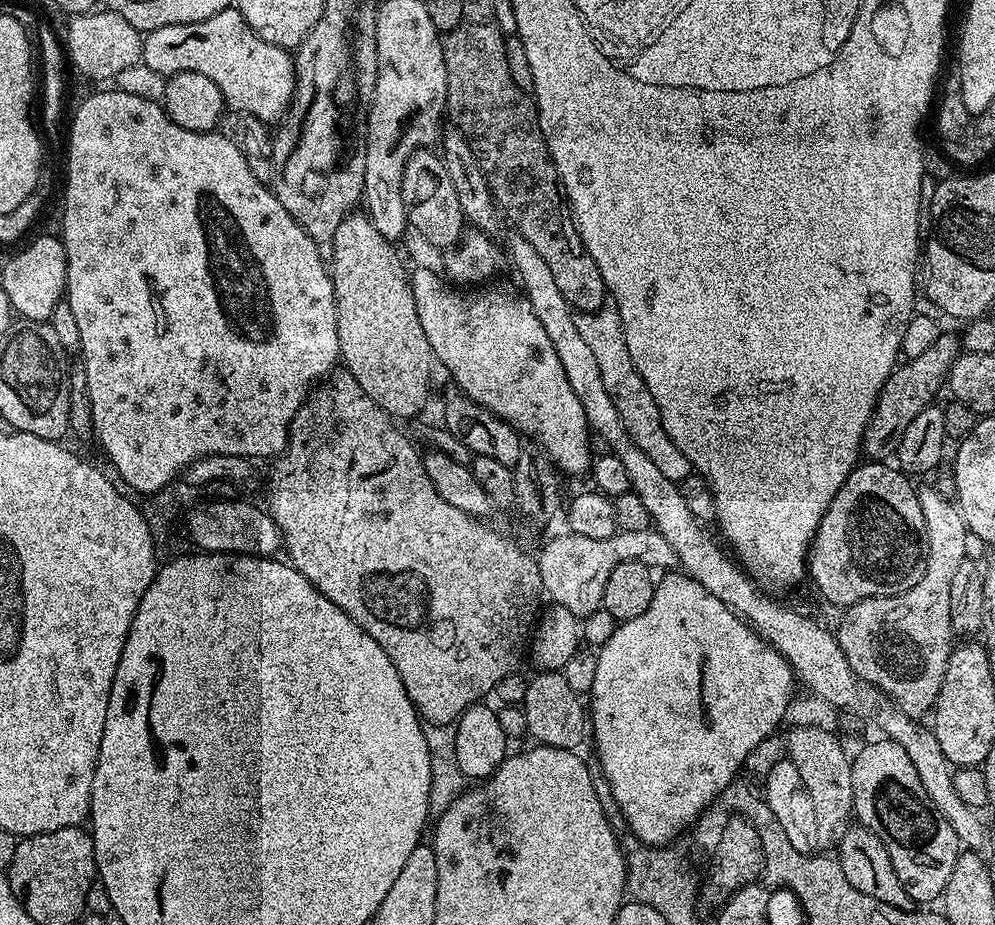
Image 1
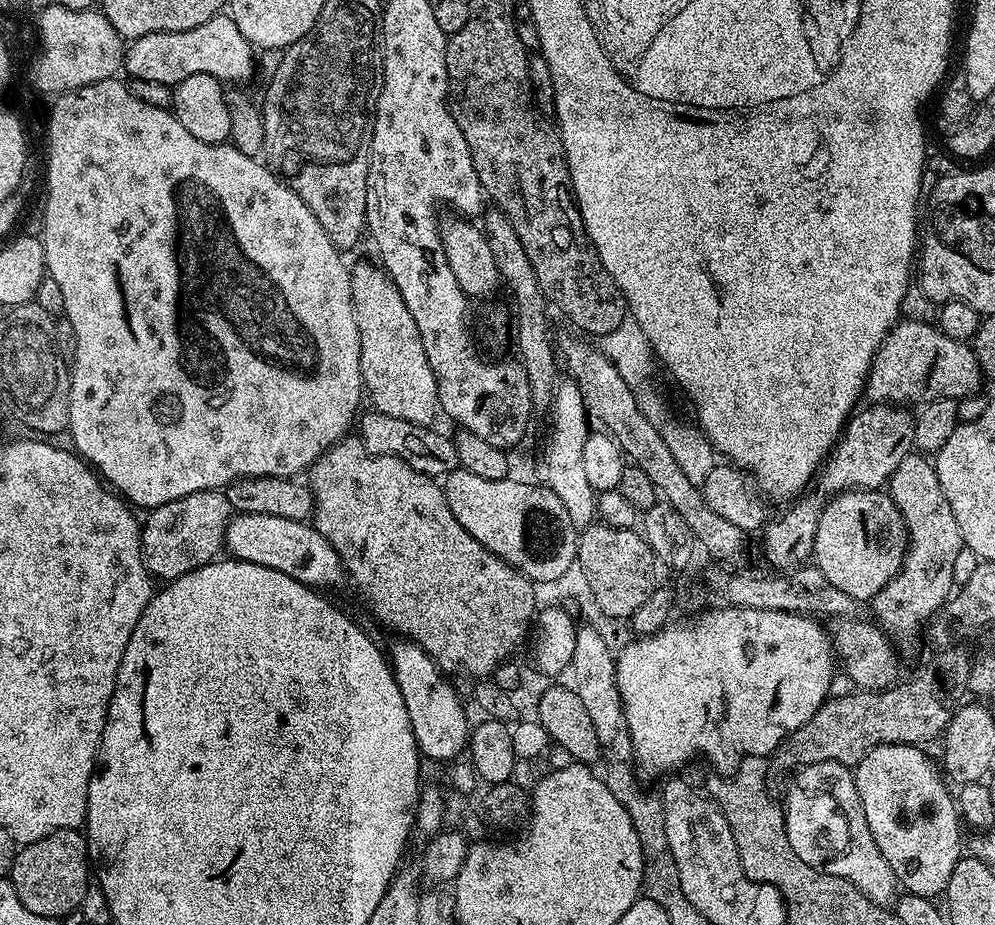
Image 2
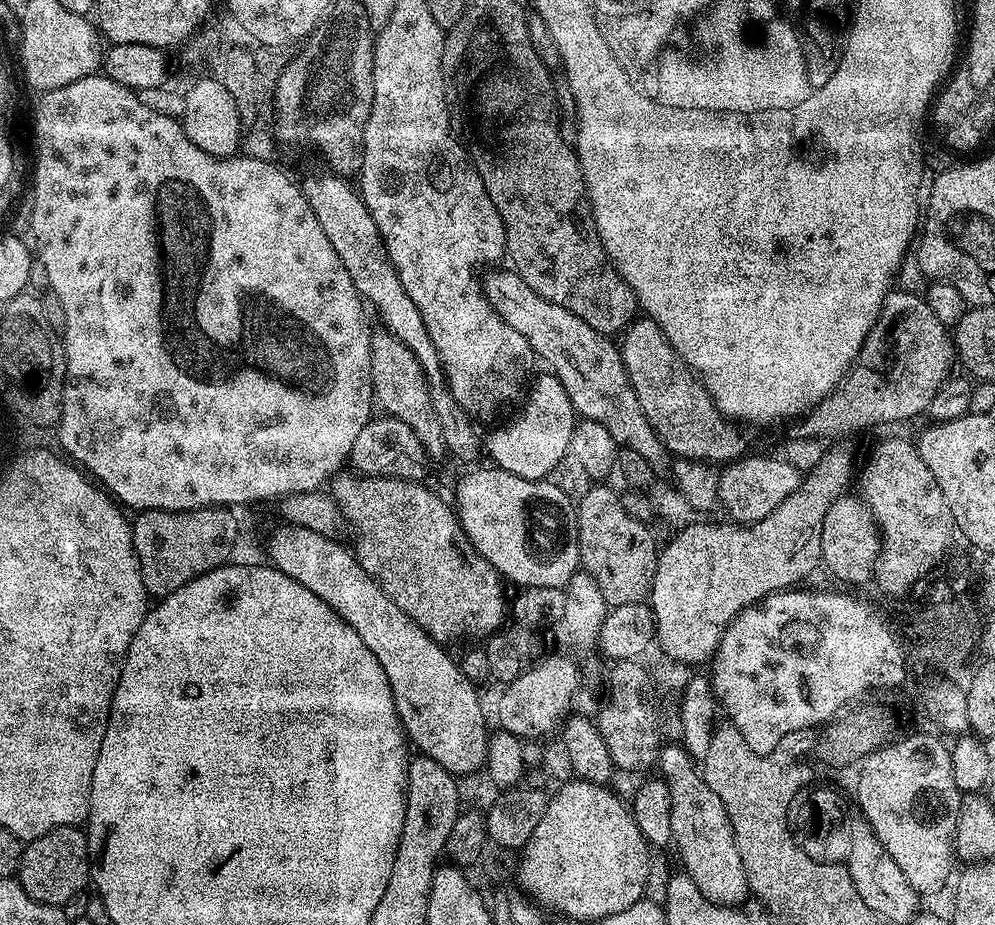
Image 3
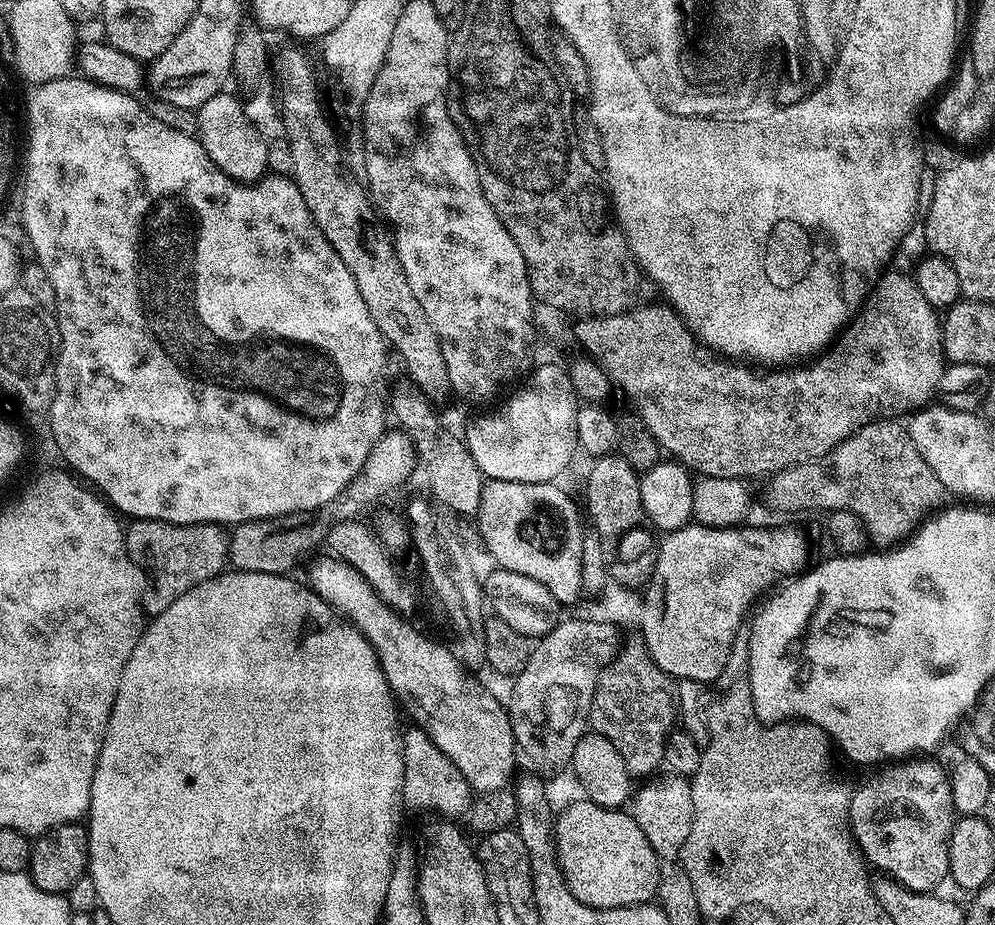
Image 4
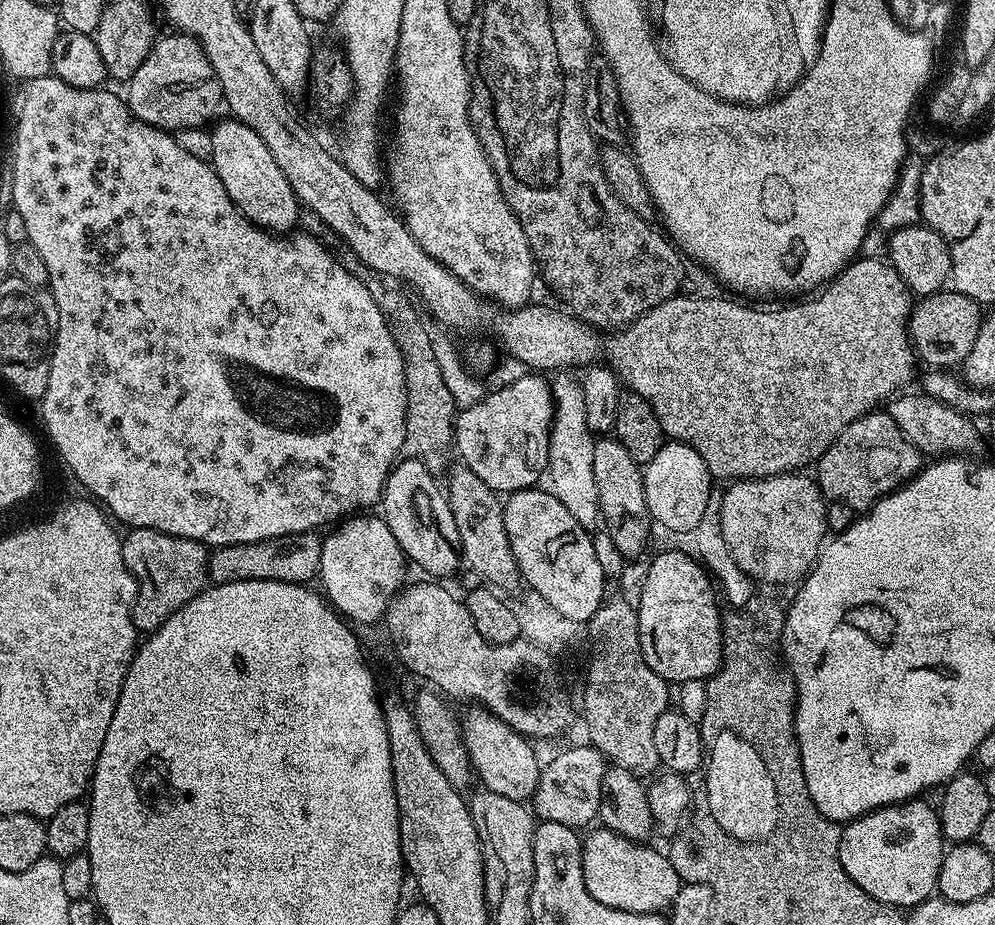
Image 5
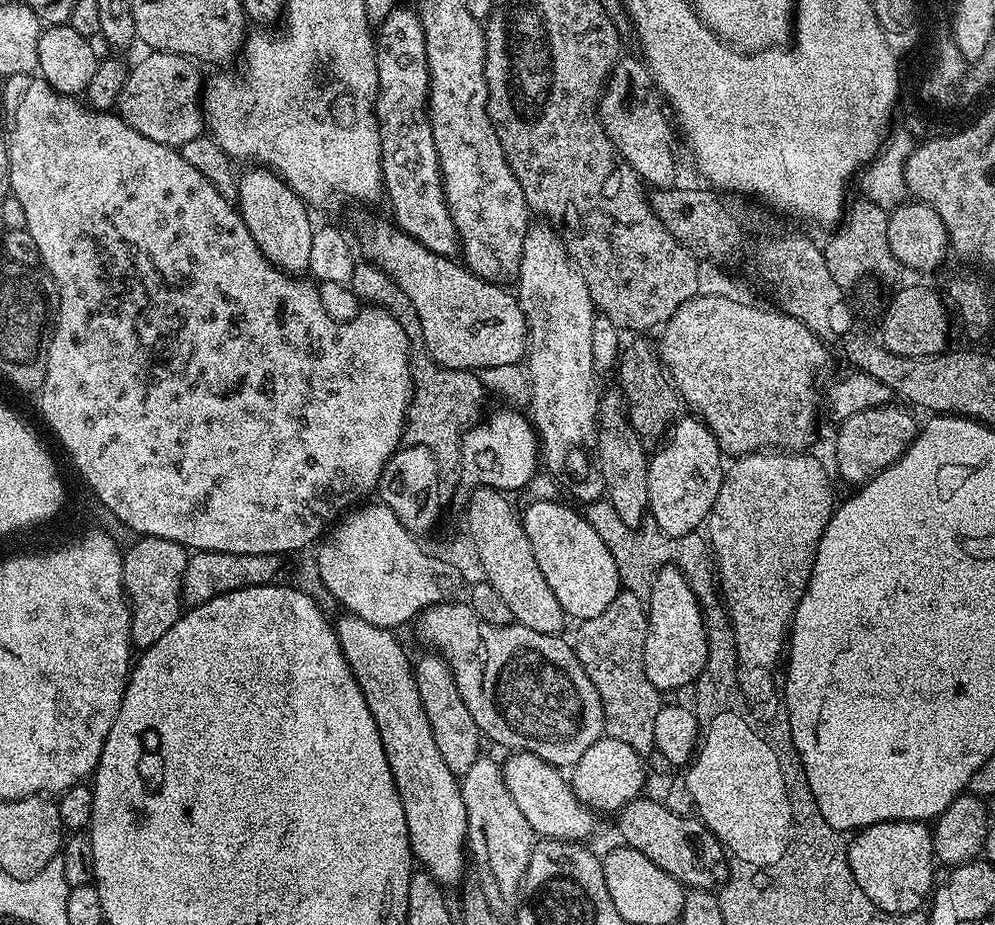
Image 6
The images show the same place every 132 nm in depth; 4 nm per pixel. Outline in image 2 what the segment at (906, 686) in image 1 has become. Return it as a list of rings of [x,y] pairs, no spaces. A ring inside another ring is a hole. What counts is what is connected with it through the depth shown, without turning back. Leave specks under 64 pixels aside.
[[[910,454],[902,458],[886,488],[904,515],[908,527],[908,552],[904,555],[900,573],[885,588],[878,590],[870,607],[876,615],[872,615],[875,623],[893,641],[912,644],[920,624],[935,617],[953,595],[952,579],[956,576],[956,559],[962,553],[962,541],[958,522],[954,522],[954,510],[950,510],[950,502],[946,502],[946,494],[942,494],[936,465],[927,455]]]

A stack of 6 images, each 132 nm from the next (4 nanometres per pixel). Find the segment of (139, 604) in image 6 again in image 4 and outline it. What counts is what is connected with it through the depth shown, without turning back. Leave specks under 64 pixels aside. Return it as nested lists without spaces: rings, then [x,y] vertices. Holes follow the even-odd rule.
[[[132,520],[129,525],[127,525],[124,533],[124,544],[128,547],[128,553],[130,554],[132,561],[138,565],[146,577],[144,593],[140,599],[140,606],[149,617],[162,614],[162,610],[166,610],[166,606],[170,606],[170,602],[175,602],[177,598],[182,598],[182,594],[186,594],[186,590],[190,590],[194,586],[198,586],[202,582],[206,582],[210,578],[214,578],[225,571],[226,565],[228,564],[229,533],[219,524],[171,524],[170,522],[162,522],[161,520]]]

